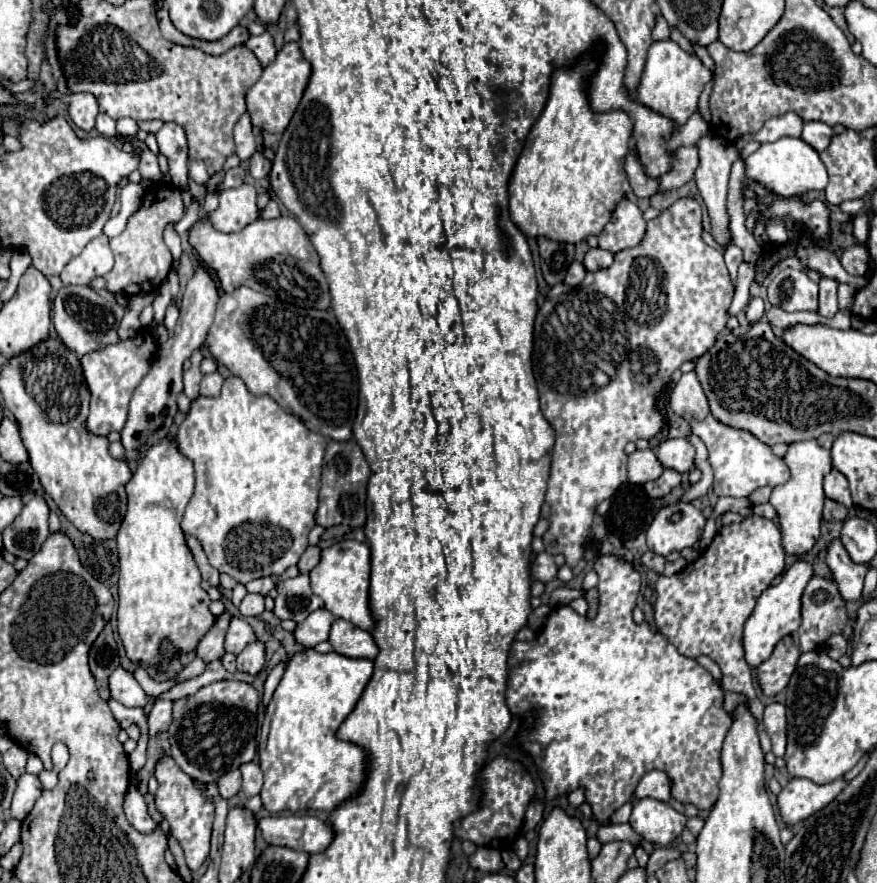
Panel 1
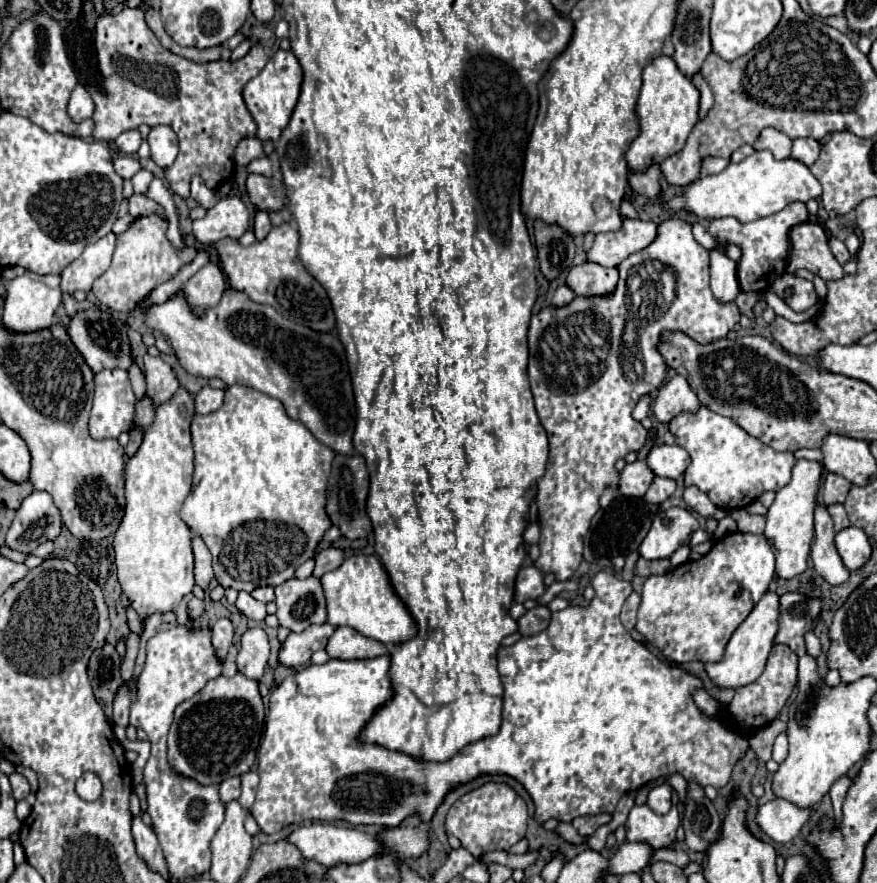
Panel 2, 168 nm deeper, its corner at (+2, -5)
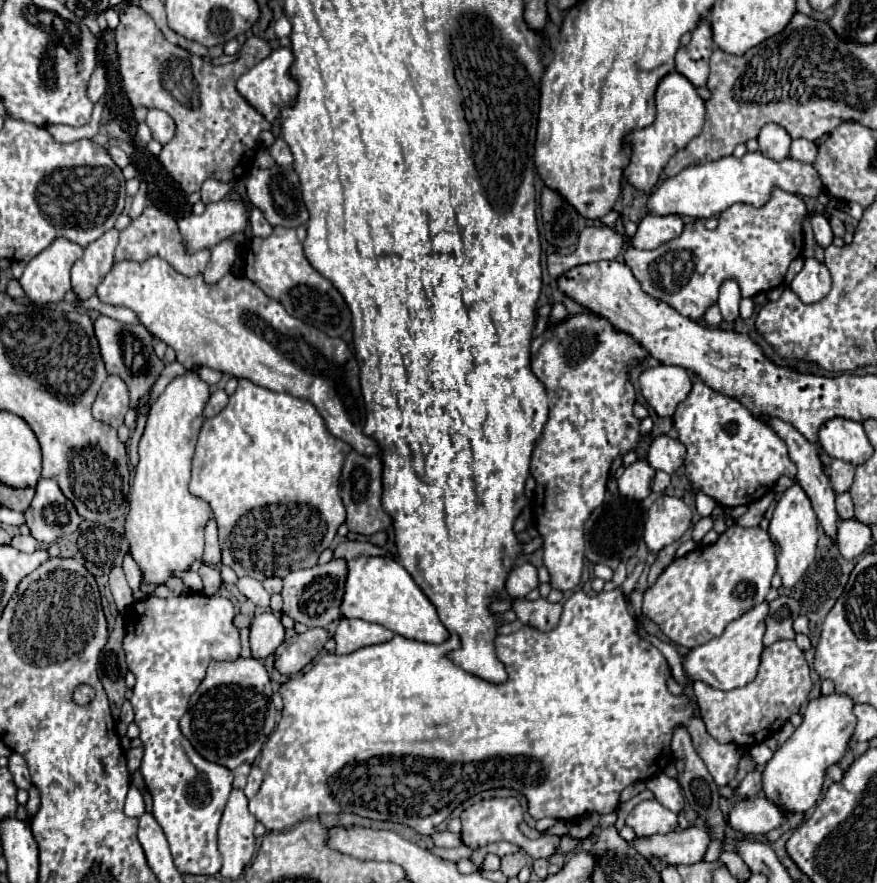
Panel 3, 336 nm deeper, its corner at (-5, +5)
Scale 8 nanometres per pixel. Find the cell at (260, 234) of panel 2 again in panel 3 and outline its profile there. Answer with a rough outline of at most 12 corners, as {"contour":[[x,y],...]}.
{"contour":[[252,207],[248,221],[252,233],[268,237],[272,225],[262,217],[262,211]]}

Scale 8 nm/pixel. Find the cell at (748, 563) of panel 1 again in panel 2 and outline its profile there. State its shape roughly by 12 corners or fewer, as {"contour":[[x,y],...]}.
{"contour":[[725,535],[645,581],[635,629],[719,661],[767,593],[765,535]]}

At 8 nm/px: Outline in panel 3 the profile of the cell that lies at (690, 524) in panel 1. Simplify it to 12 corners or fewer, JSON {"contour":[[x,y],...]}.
{"contour":[[658,497],[644,525],[652,553],[692,527],[692,509]]}

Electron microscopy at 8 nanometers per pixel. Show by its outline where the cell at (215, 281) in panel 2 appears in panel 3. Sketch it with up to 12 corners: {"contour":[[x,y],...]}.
{"contour":[[230,239],[212,247],[202,273],[210,285],[232,269],[236,247]]}

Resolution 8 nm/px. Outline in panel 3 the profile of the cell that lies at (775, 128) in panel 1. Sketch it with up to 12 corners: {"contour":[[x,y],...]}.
{"contour":[[768,123],[758,135],[760,151],[776,161],[790,155],[792,137]]}

